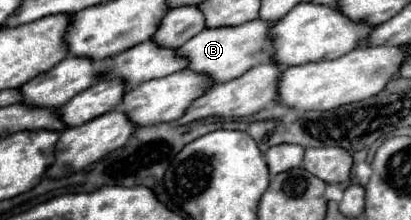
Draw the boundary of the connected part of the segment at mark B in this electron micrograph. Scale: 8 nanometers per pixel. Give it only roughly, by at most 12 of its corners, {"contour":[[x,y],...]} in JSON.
{"contour":[[271,21],[203,29],[179,47],[215,83],[269,61]]}

